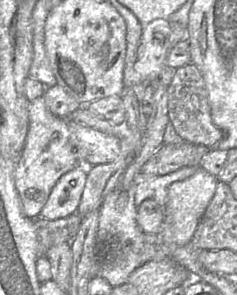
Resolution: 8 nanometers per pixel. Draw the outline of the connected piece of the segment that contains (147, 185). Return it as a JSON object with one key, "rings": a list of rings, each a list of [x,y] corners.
{"rings":[[[199,166],[185,167],[161,176],[145,177],[141,174],[137,177],[137,187],[134,197],[136,206],[145,200],[156,200],[165,202],[170,185],[177,181],[182,181],[194,175],[199,170]]]}

